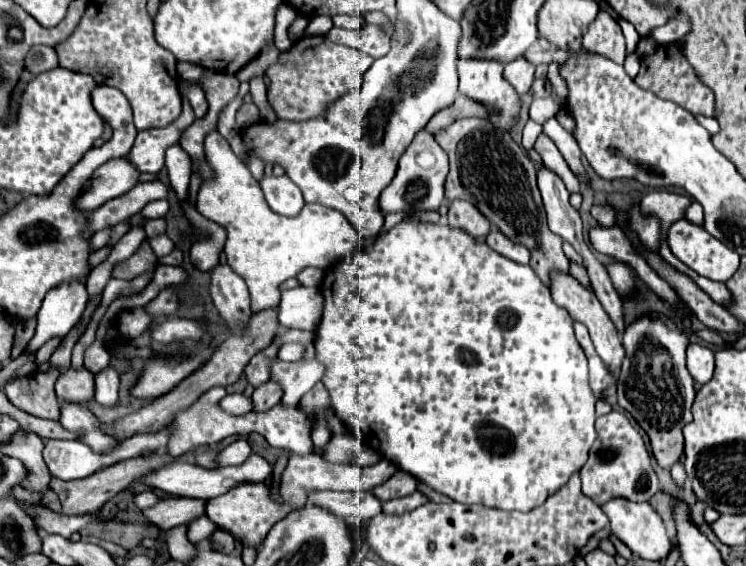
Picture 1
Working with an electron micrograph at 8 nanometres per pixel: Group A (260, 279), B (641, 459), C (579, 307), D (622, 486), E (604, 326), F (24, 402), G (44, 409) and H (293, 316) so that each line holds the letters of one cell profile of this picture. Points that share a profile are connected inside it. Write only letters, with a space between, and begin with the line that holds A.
A
B D
C E
F G
H

